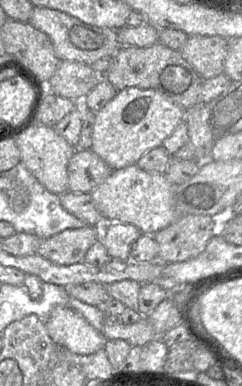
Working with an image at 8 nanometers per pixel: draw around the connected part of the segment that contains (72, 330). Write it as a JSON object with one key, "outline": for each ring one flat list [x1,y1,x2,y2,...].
{"outline":[[56,306,44,321,51,339,75,354,96,353,108,340,71,307]]}

